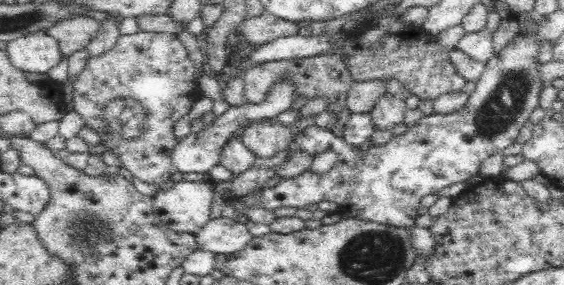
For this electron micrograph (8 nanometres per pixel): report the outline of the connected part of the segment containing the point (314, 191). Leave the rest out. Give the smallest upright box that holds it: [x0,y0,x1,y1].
[232,24,546,260]

